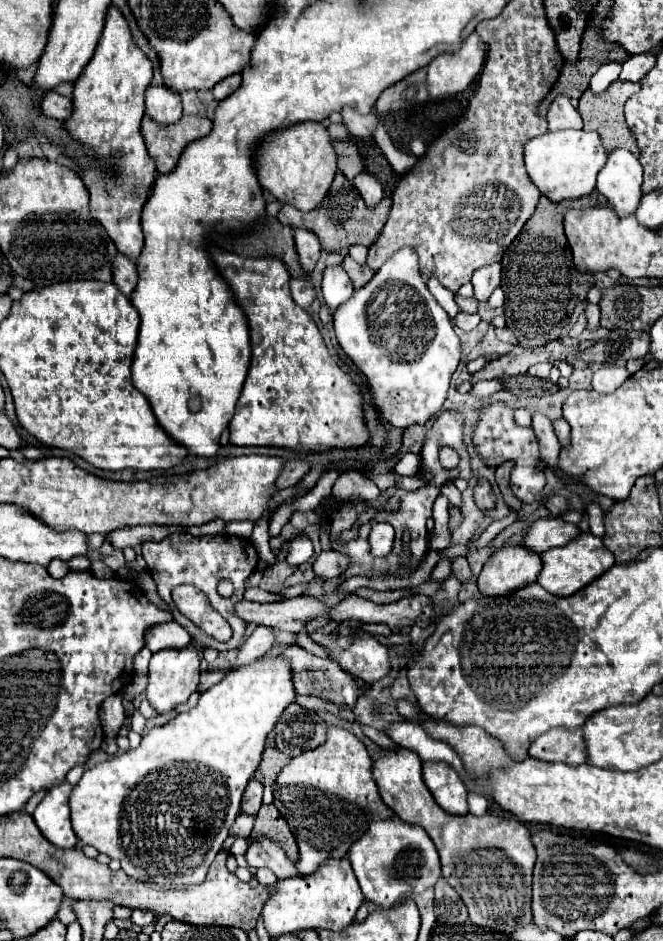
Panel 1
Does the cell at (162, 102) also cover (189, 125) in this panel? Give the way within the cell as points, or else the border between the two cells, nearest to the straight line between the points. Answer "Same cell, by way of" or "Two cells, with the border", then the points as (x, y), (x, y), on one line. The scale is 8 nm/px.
Two cells, with the border (145, 117), (150, 118), (151, 121), (157, 122), (159, 125), (169, 126), (179, 122), (183, 115)

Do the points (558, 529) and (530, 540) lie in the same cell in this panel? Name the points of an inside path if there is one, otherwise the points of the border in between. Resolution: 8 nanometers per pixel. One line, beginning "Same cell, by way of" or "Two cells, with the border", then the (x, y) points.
Same cell, by way of (553, 525)

